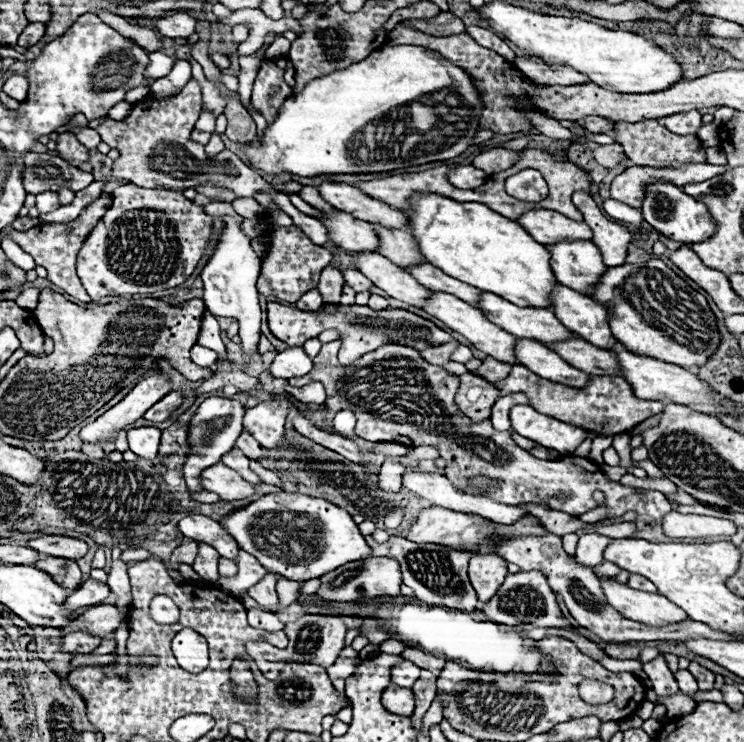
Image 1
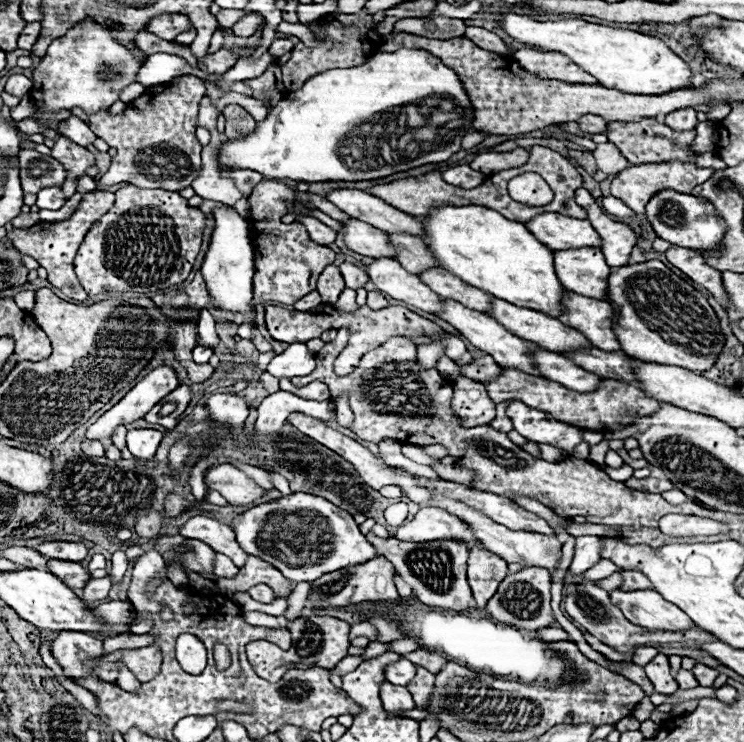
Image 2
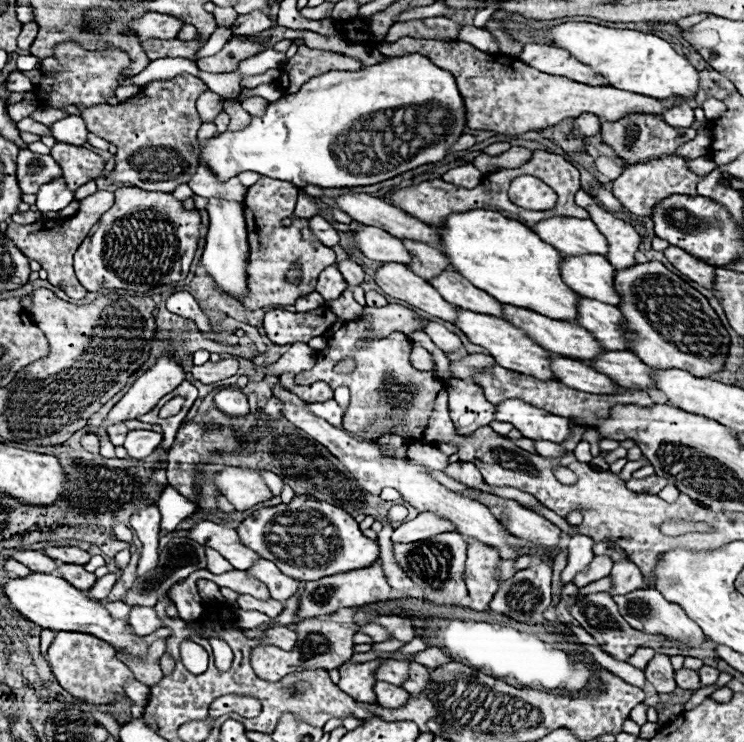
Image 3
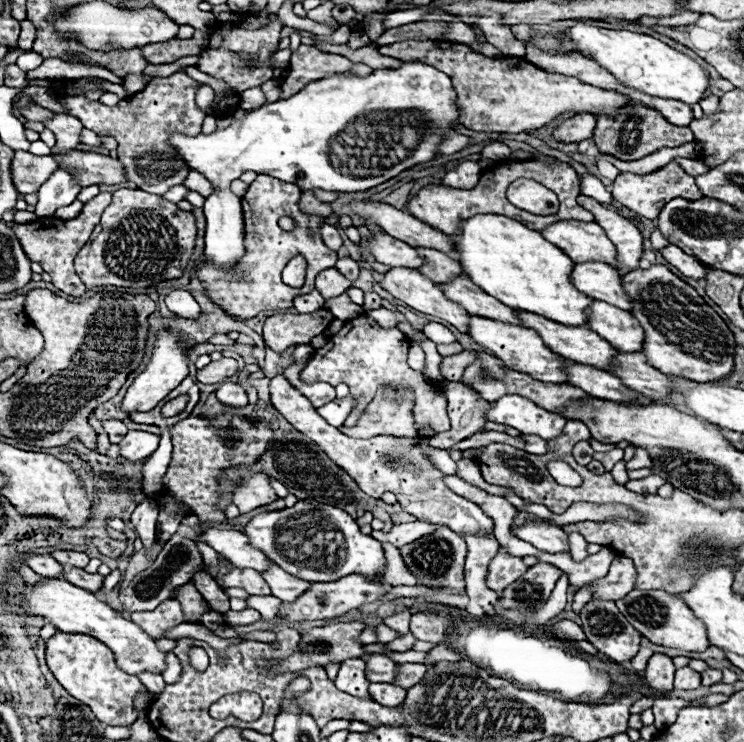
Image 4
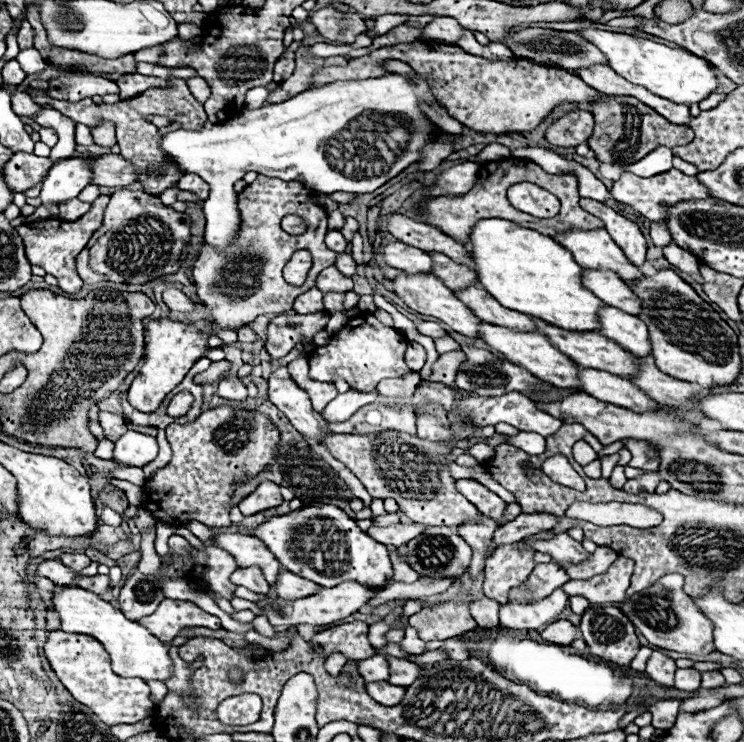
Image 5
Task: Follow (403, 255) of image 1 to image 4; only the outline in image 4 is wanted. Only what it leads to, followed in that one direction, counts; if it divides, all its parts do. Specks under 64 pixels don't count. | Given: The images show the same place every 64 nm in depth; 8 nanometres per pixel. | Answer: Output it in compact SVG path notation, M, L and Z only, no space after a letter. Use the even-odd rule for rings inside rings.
M416 246L416 252L424 258L424 264L418 268L418 272L422 276L428 276L430 280L436 280L436 282L448 282L452 280L454 276L462 276L462 268L456 260L448 258L444 252L440 250L432 250L432 248L422 248L422 246Z

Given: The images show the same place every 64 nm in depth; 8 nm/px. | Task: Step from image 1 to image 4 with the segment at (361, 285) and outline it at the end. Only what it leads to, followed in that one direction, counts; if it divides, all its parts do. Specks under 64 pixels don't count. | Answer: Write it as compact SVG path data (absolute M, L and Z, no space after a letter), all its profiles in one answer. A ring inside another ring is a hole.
M340 258L340 260L336 262L336 268L338 268L340 274L344 274L350 282L358 280L358 276L360 276L360 266L358 266L358 262L352 260L352 258Z

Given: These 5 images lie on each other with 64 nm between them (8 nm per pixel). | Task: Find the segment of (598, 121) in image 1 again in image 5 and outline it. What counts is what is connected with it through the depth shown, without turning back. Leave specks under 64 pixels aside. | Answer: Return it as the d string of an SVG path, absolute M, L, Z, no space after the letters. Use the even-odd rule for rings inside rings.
M576 110L558 118L546 134L546 140L554 146L578 146L592 136L594 130L594 116L586 110Z

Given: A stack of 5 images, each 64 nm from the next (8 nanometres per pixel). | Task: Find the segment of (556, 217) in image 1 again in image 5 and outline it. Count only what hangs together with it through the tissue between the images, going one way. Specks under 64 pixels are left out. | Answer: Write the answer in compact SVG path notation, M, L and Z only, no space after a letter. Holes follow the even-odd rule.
M570 228L570 230L558 232L552 238L558 240L558 244L564 246L568 252L572 252L574 260L582 268L610 268L618 272L626 282L642 276L634 264L626 262L624 252L614 244L614 240L608 236L606 230Z

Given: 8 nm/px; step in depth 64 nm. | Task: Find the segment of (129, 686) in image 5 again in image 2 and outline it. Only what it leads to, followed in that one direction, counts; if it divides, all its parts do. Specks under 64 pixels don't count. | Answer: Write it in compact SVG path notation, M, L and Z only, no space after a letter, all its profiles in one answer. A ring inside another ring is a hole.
M60 632L58 638L52 642L52 654L56 662L64 668L66 678L78 678L86 674L102 676L102 680L118 678L116 664L90 664L86 660L104 656L102 640L94 638L88 632Z

